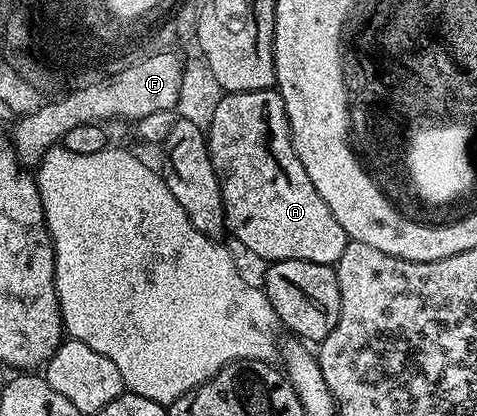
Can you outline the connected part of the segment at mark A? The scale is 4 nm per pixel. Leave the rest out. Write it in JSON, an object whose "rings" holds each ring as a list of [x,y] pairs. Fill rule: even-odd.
{"rings":[[[278,89],[224,93],[205,133],[211,163],[223,185],[223,221],[229,234],[231,230],[232,236],[249,253],[264,258],[267,264],[281,260],[309,260],[313,264],[334,266],[341,252],[345,252],[349,239],[345,228],[337,224],[337,216],[329,212],[329,204],[321,200],[321,192],[313,188],[309,172],[305,172],[301,160],[297,160],[285,104]]]}

